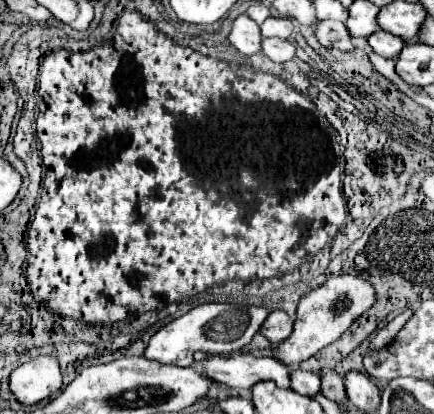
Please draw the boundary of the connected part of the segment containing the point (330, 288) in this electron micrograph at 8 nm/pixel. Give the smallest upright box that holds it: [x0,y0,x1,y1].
[271,275,375,369]

